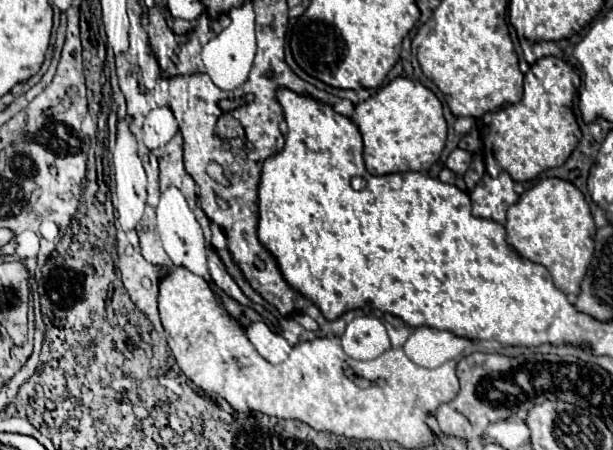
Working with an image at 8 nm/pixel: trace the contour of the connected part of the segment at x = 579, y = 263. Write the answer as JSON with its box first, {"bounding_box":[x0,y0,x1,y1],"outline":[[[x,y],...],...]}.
{"bounding_box":[506,179,594,293],"outline":[[[540,179],[524,191],[516,205],[508,209],[506,221],[508,243],[526,259],[544,265],[554,285],[564,293],[578,293],[580,281],[594,253],[594,219],[580,189],[564,179]]]}

